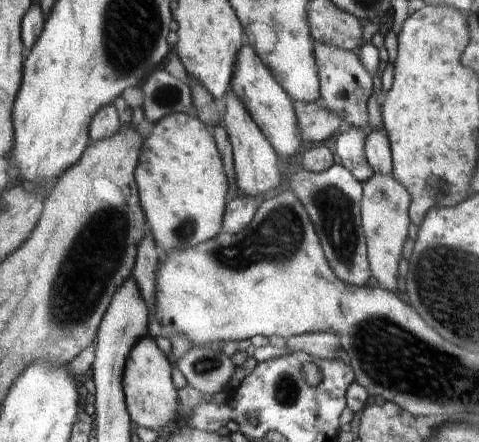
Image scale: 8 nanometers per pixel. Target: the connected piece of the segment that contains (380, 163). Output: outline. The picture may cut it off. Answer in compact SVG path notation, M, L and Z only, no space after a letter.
M385 128L371 129L365 138L366 159L374 168L375 174L392 174L392 152Z

